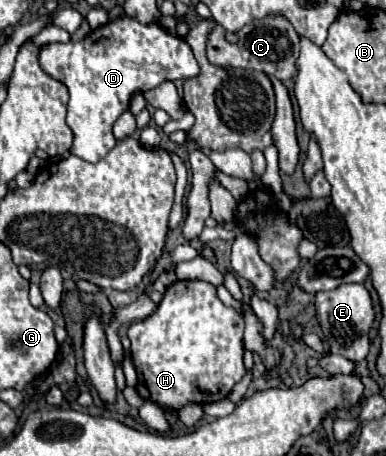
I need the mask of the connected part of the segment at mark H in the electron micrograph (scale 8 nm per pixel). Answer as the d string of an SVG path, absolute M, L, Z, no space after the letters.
M176 281L164 293L164 299L152 315L128 327L130 357L138 373L136 391L144 401L152 401L166 411L178 411L188 403L208 405L226 399L234 385L244 377L244 319L234 307L226 307L218 297L214 285L206 281Z

